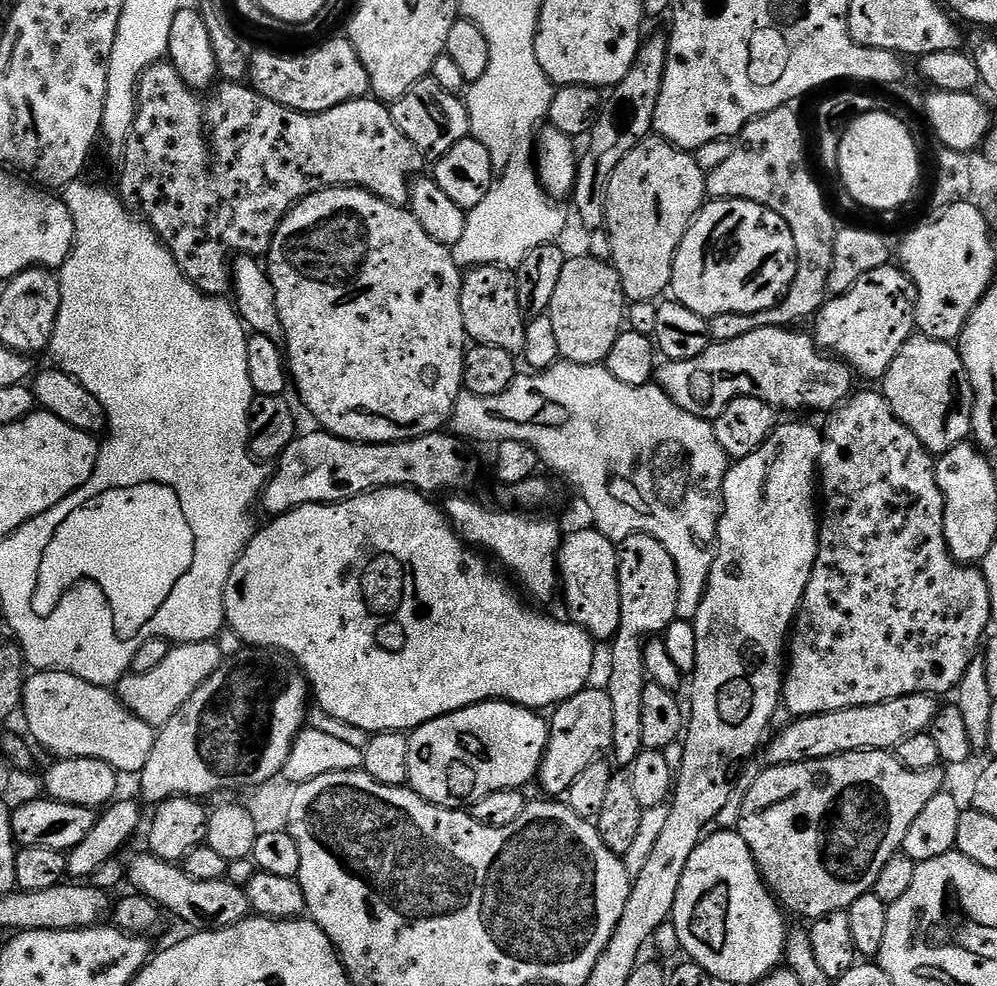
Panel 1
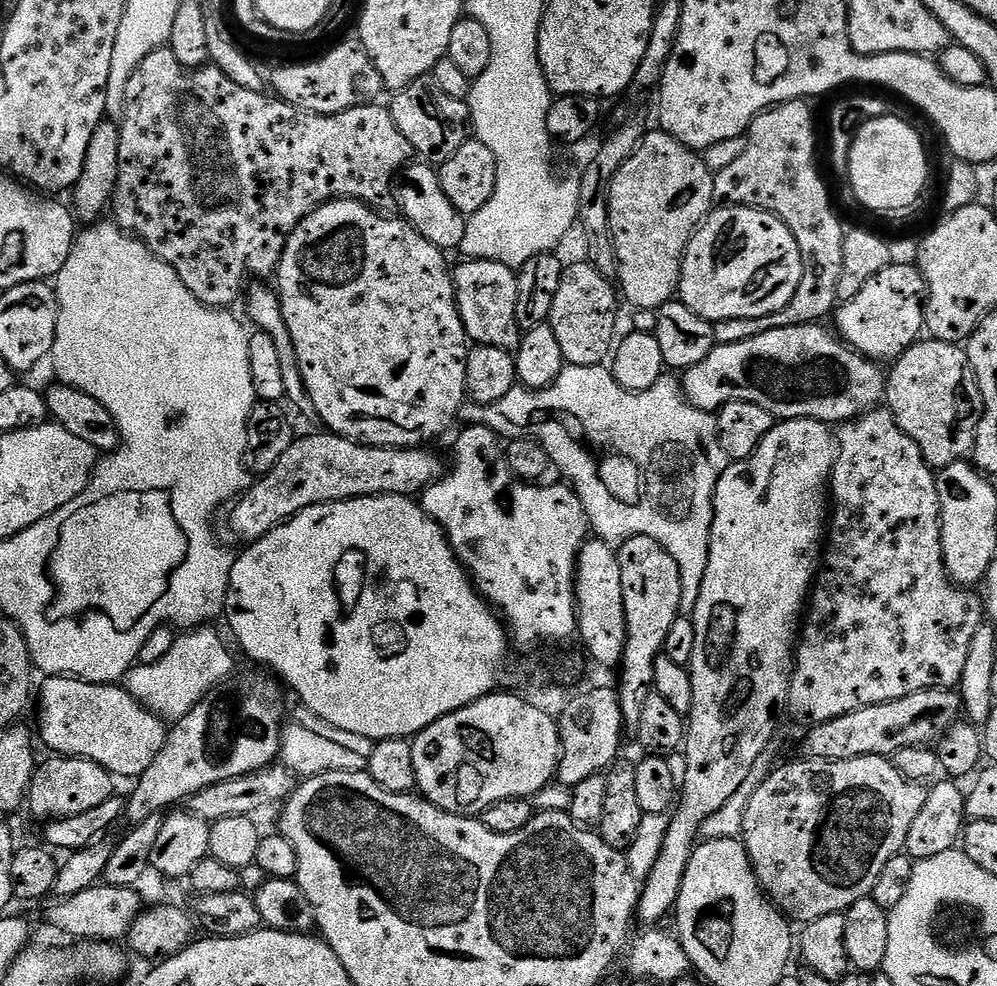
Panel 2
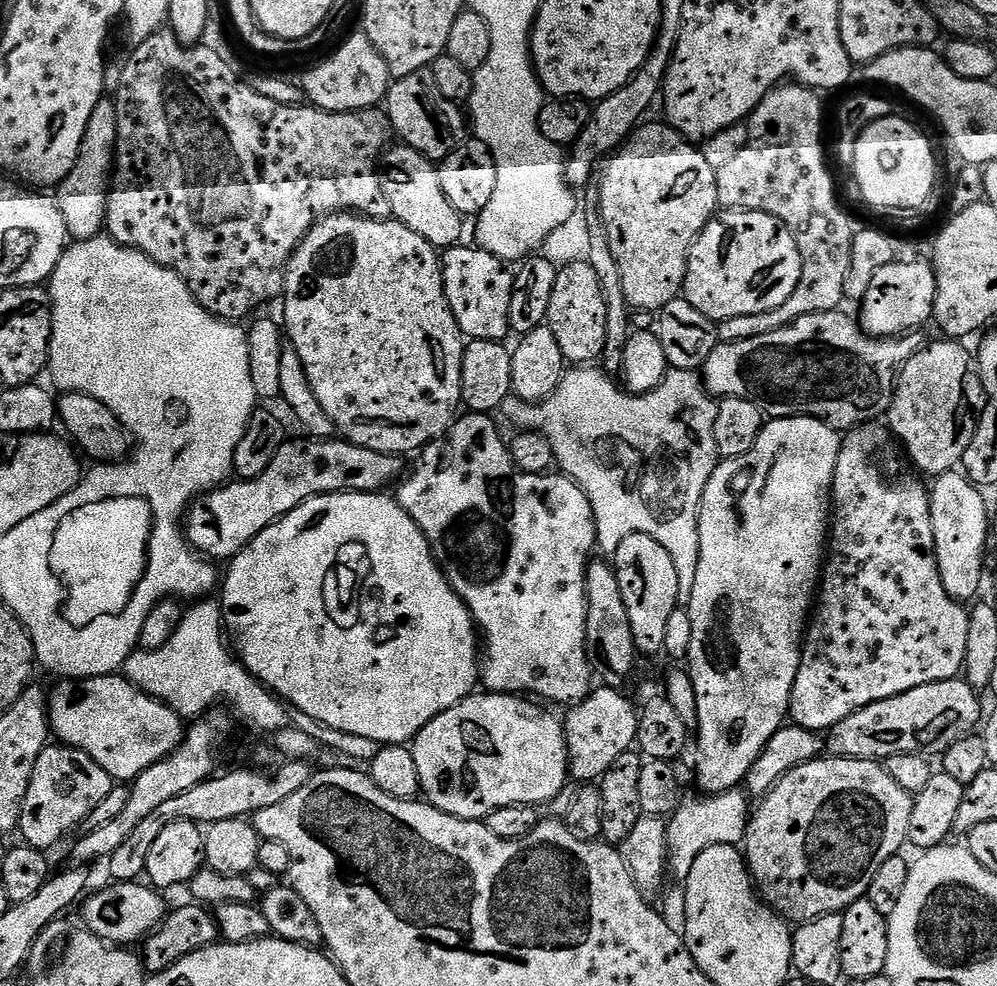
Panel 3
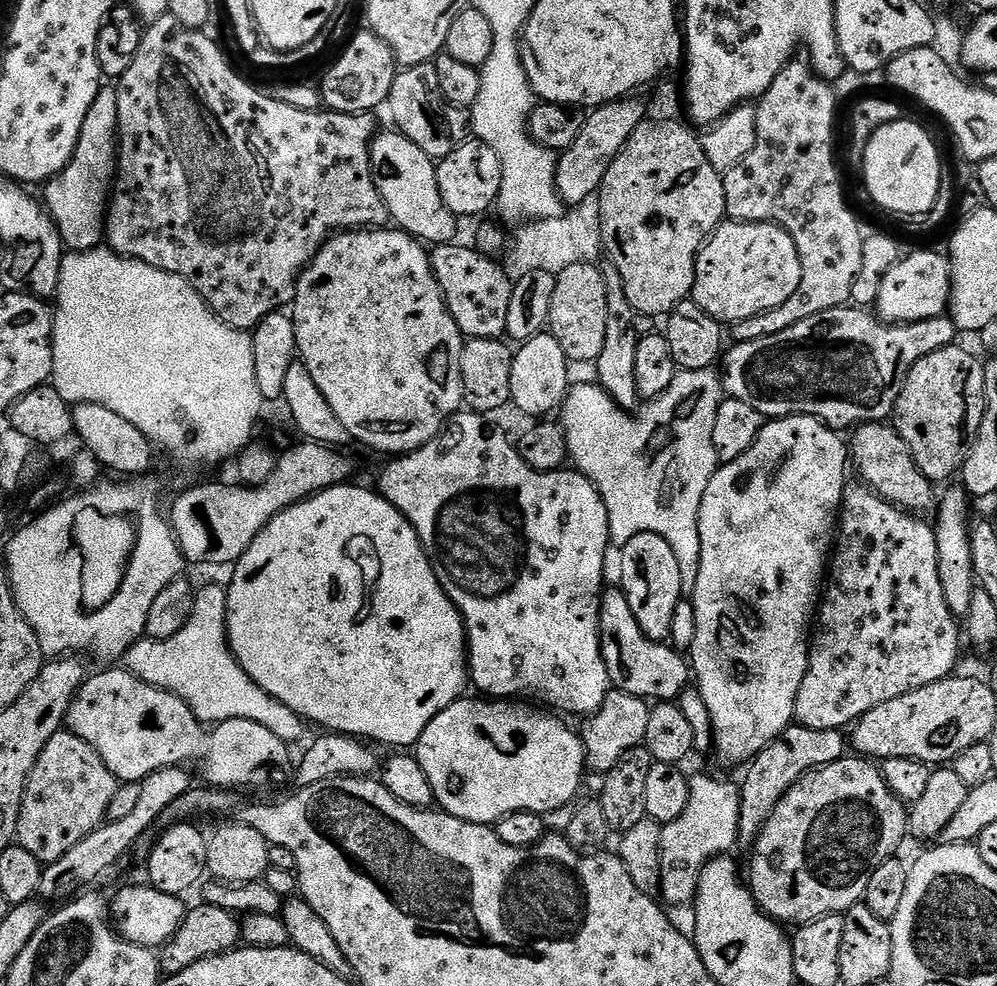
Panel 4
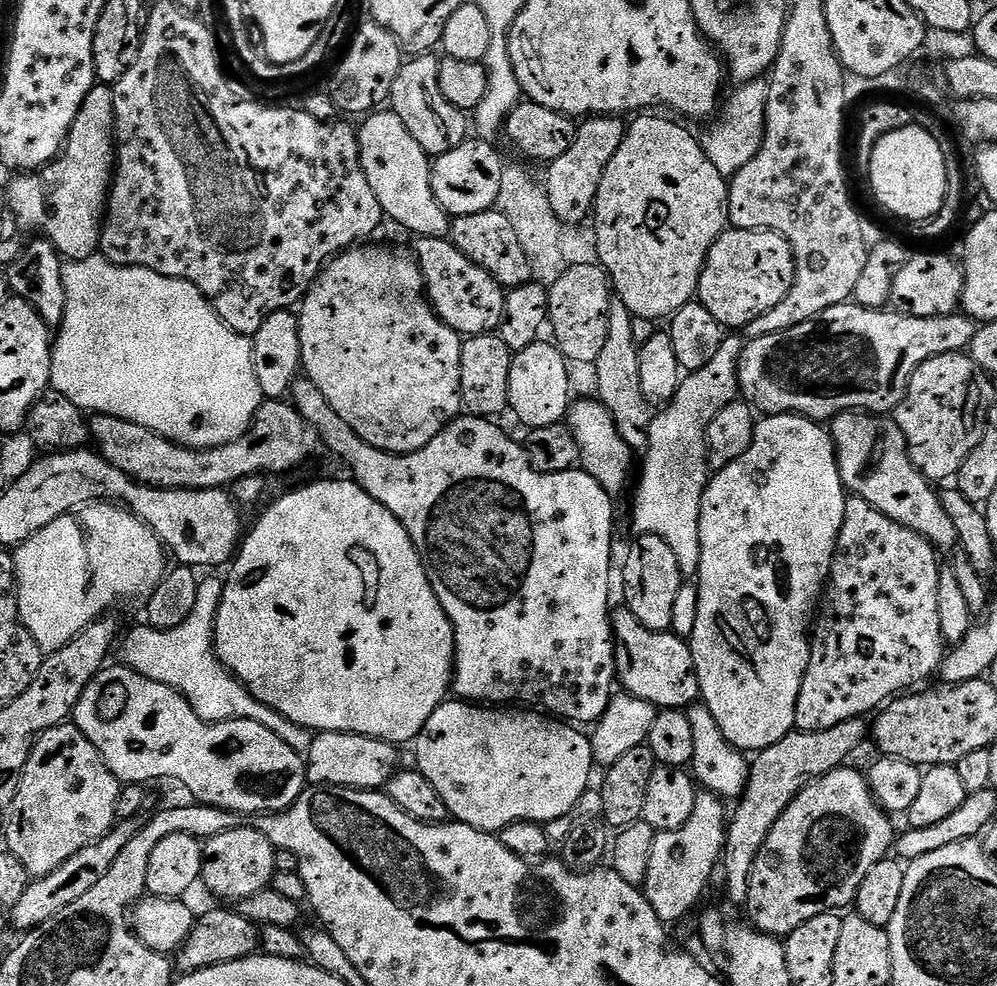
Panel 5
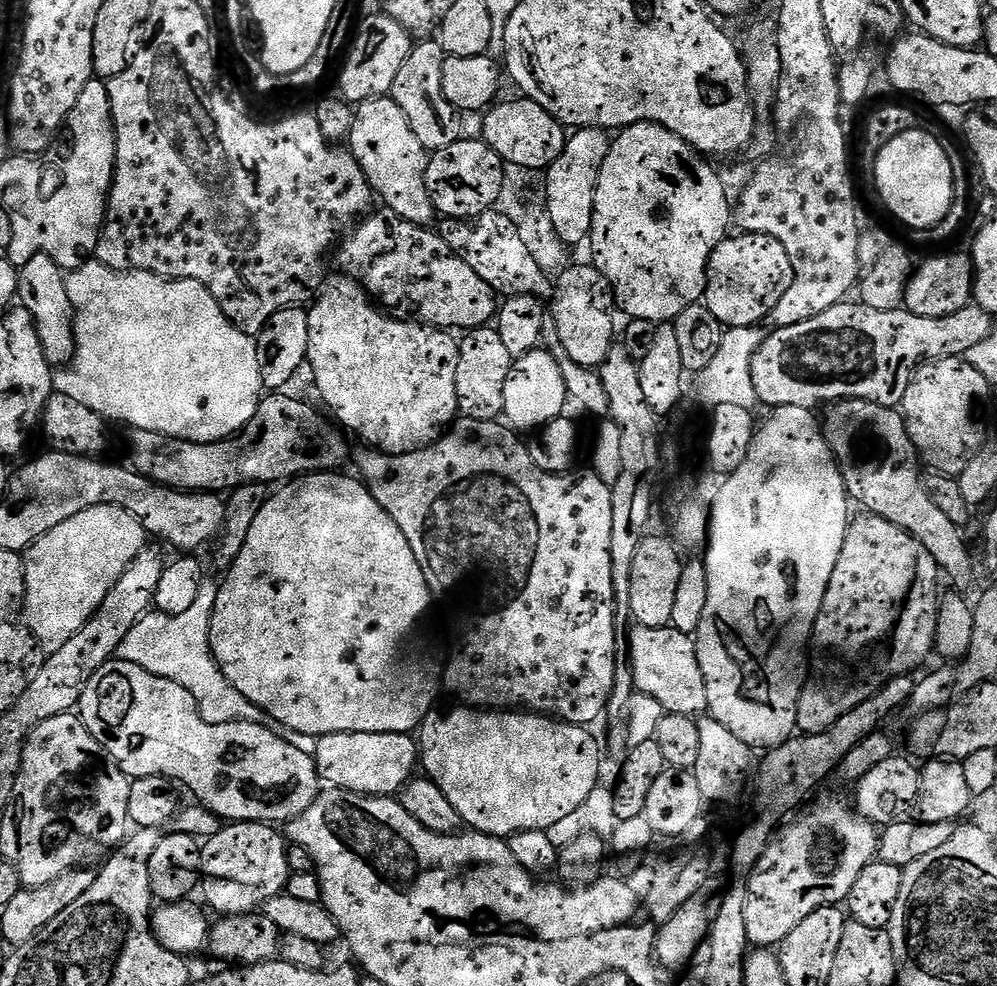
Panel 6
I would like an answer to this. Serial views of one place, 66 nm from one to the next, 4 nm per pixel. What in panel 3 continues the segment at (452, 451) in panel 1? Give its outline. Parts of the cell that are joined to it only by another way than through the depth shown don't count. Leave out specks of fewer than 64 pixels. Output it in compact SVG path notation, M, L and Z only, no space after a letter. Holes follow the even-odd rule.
M343 438L303 439L285 439L266 470L253 480L225 483L189 507L186 535L201 556L213 562L231 561L258 533L314 496L328 496L331 492L380 492L405 475L406 467L399 455L375 452L349 444Z

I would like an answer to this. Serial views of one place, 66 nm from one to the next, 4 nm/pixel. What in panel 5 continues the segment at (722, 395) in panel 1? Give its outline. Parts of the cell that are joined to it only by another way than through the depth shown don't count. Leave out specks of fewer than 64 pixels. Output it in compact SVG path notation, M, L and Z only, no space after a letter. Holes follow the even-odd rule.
M849 302L830 306L830 310L822 310L810 322L802 322L798 326L790 326L790 330L782 330L778 334L766 334L762 338L754 338L745 343L740 361L736 367L736 383L738 392L747 403L751 404L757 413L769 416L781 414L799 414L807 416L810 420L817 422L831 422L843 412L874 412L877 414L888 414L898 407L904 392L908 389L910 378L922 362L926 362L931 356L941 356L951 352L964 352L971 345L978 324L971 316L963 314L953 314L950 316L935 316L934 318L918 318L917 316L906 316L903 312L895 310L881 310L879 308L863 308L861 304Z

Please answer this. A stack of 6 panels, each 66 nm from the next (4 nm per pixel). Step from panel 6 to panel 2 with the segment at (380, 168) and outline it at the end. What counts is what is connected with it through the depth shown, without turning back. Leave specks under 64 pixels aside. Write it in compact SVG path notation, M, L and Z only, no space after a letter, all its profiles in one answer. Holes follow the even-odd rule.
M409 162L405 164L395 177L394 191L399 215L411 224L415 232L422 234L426 242L438 246L441 250L459 249L462 238L466 234L468 222L464 213L459 212L454 206L454 202L446 198L446 190L442 190L440 173L431 163Z

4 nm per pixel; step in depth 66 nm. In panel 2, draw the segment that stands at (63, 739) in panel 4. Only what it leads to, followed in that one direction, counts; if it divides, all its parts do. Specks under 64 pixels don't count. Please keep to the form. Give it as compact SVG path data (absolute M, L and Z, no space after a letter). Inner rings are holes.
M80 756L51 757L39 765L32 773L32 782L26 793L26 808L29 808L40 822L70 818L74 814L86 814L86 810L94 810L94 806L106 802L114 795L114 777L101 764L93 760L83 760Z

